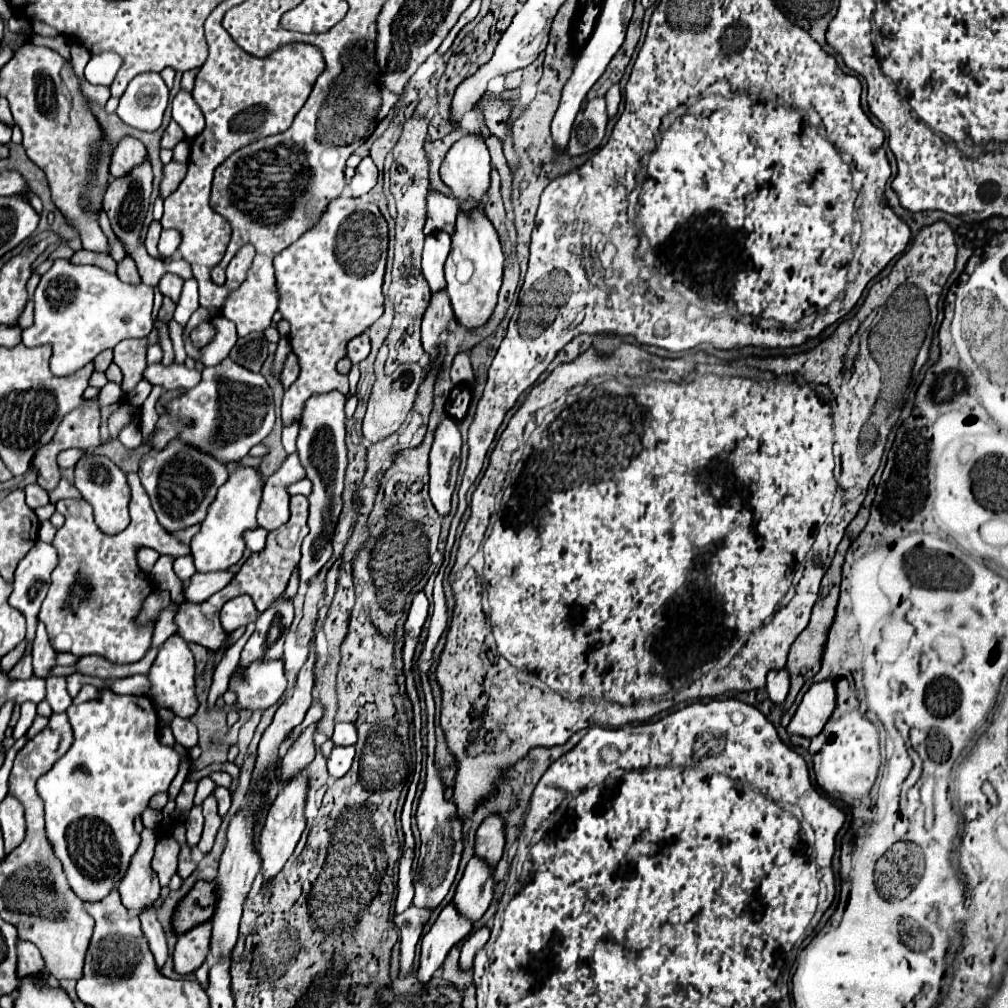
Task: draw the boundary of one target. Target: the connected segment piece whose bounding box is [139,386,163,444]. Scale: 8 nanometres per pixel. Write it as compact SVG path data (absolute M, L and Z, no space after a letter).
M153 386L149 397L143 403L139 426L143 436L142 444L146 444L147 437L152 433L159 419L155 406L162 392L162 387Z

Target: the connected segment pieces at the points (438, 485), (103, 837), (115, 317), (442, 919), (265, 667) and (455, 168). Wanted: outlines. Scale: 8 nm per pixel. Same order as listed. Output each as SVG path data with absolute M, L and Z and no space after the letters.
M445 417L435 431L435 441L431 447L431 465L429 465L431 501L441 517L445 517L451 509L451 495L457 481L459 457L461 457L461 435L457 423Z
M101 689L101 699L87 701L87 703L81 703L81 705L71 705L67 709L67 715L69 715L69 721L71 721L71 727L73 727L73 733L75 733L75 741L73 741L71 749L53 765L53 769L45 777L41 777L37 781L37 791L39 791L39 795L45 801L47 837L51 839L53 849L57 851L57 857L61 859L61 863L65 867L69 885L73 887L73 891L77 893L79 899L83 899L87 903L97 903L103 897L107 897L119 885L119 881L125 877L125 873L129 869L129 863L131 863L131 857L135 855L135 851L137 851L137 847L141 843L141 835L133 829L133 817L141 815L149 807L149 799L155 793L163 793L163 791L169 789L173 777L179 771L181 755L173 747L165 747L165 745L159 743L159 739L157 739L157 723L159 723L159 719L157 719L157 711L155 711L155 707L153 707L153 703L151 703L149 697L143 697L143 695L115 695L109 689Z
M57 259L41 277L35 291L35 323L23 331L23 345L51 345L50 370L57 377L91 363L101 351L113 349L121 339L147 337L153 326L154 290L149 285L131 285L95 265L73 265Z
M453 901L441 909L437 921L429 929L429 933L425 933L421 943L421 965L417 977L423 985L443 965L449 949L471 933L471 927L471 921L455 909Z
M257 661L243 677L233 675L229 687L237 693L237 705L241 709L267 709L285 693L287 679L283 661Z
M467 135L461 141L457 141L449 149L447 157L443 159L439 175L441 175L441 181L451 189L453 197L459 201L459 207L465 215L471 215L475 209L483 207L485 195L491 185L491 159L489 159L489 151L483 139L475 135Z

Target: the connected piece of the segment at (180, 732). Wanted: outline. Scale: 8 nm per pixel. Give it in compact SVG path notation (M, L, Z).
M176 716L171 721L171 729L173 729L175 741L185 749L191 749L197 745L197 727L189 719L177 719Z

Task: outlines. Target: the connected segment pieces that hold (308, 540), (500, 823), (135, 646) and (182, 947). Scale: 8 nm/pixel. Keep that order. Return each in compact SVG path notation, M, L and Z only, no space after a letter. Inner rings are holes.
M339 391L313 395L305 403L305 415L299 429L297 453L307 471L307 479L313 483L309 495L309 535L303 539L303 557L299 561L299 583L307 583L325 567L333 555L333 533L343 509L343 487L347 469L345 447L345 395Z
M489 815L477 829L475 855L481 855L493 863L499 863L505 847L505 821L501 815Z
M137 473L127 475L131 489L129 502L130 524L125 531L119 533L119 537L111 537L99 531L99 527L93 521L93 507L85 499L63 499L59 501L59 513L65 517L65 525L57 531L53 545L57 550L57 567L51 573L51 587L49 593L41 605L39 621L45 623L49 641L57 651L69 651L73 655L101 655L107 661L113 663L135 663L139 661L147 649L151 647L151 637L155 625L137 625L135 619L149 597L149 591L153 591L153 581L137 567L137 551L141 547L150 547L160 555L170 555L174 558L187 555L191 552L190 546L180 542L173 535L164 531L151 506Z
M201 923L201 925L193 927L191 931L179 935L179 941L177 941L175 953L173 953L175 971L181 975L195 973L203 965L203 961L209 953L209 941L211 941L209 923Z

